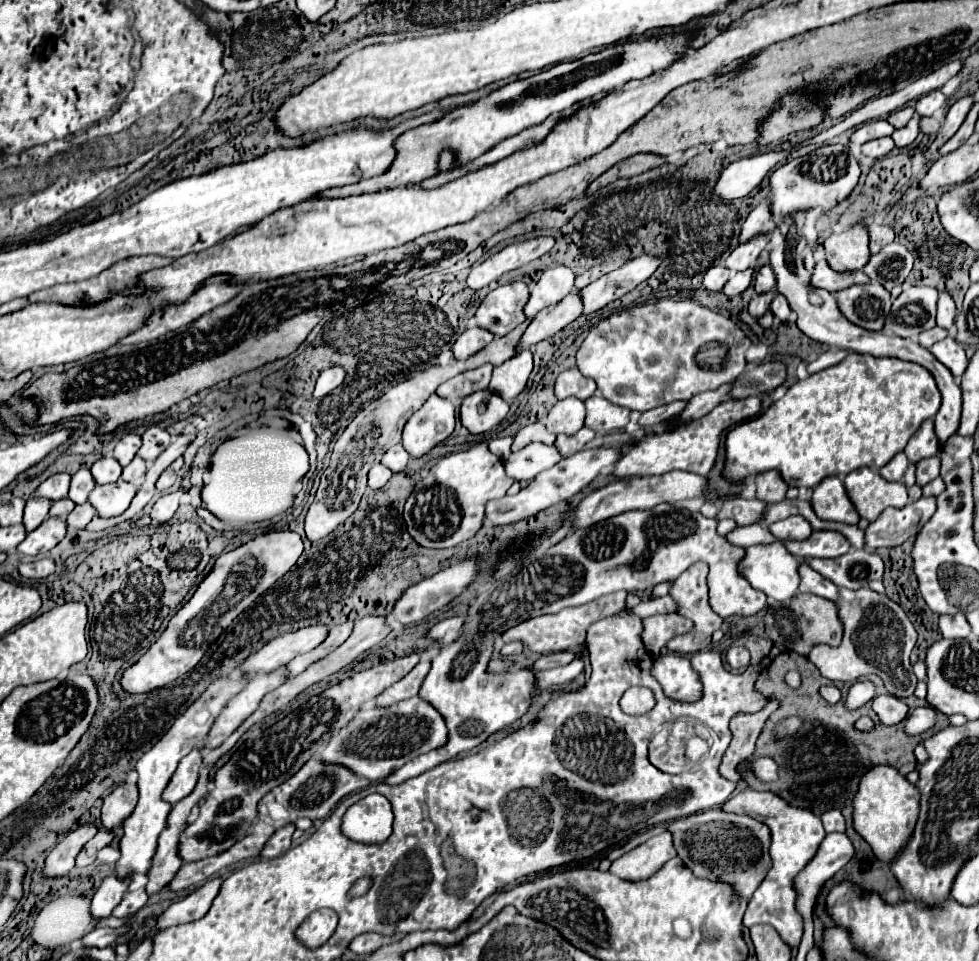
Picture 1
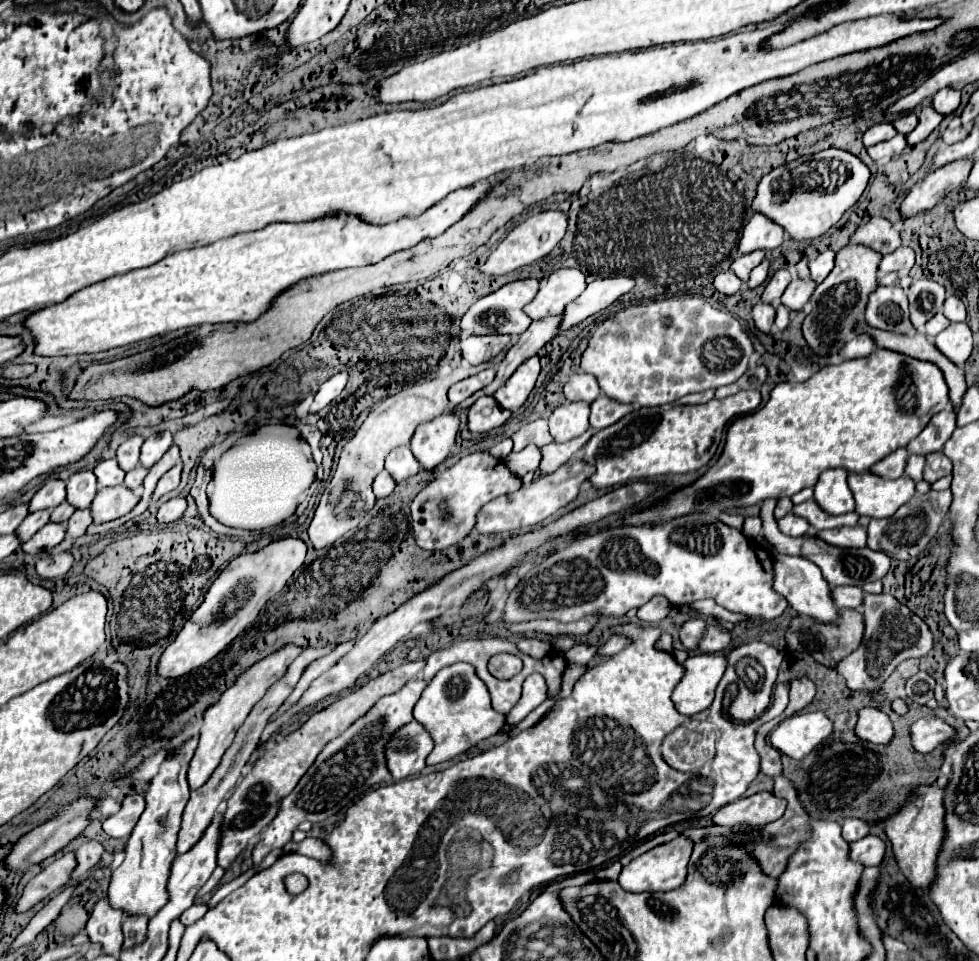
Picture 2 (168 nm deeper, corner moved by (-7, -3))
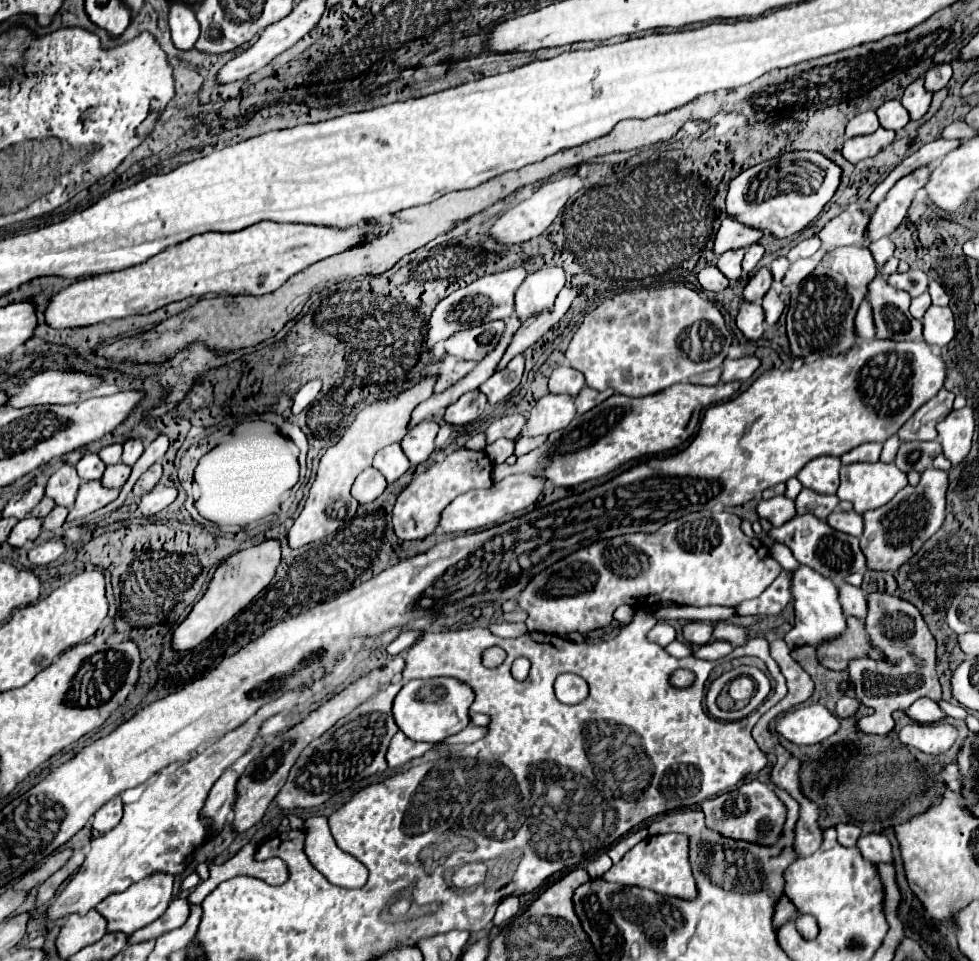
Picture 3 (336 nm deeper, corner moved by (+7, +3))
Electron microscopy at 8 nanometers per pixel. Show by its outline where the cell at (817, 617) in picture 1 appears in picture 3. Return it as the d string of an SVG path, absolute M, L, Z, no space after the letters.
M846 617L846 631L838 639L830 639L830 643L820 643L816 647L818 661L834 671L844 671L848 661L854 657L870 655L872 659L884 659L880 651L872 651L868 645L868 637L864 631L864 623L854 617Z

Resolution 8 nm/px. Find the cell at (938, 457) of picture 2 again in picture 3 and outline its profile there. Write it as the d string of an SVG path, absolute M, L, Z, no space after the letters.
M928 441L928 443L900 443L900 451L896 455L896 465L908 473L908 471L926 471L932 467L932 461L936 455L942 453L942 447L938 441Z

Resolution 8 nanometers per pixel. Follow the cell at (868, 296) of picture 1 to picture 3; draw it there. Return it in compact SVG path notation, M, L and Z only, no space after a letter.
M874 277L866 301L872 307L872 317L876 325L876 335L880 339L894 341L920 341L922 321L916 321L910 311L910 295L906 291L890 287L884 277Z

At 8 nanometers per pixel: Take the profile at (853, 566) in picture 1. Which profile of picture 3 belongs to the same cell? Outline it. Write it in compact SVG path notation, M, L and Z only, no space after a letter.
M796 515L788 523L784 523L778 529L770 529L766 533L776 543L784 543L798 563L812 567L820 575L826 575L830 581L840 583L852 573L864 573L866 571L866 557L858 547L858 539L840 531L834 531L826 521L816 519L814 515Z

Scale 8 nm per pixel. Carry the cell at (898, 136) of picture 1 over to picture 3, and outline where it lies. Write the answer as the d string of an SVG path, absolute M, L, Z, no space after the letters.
M920 77L906 87L904 97L900 101L906 107L906 111L910 113L910 121L918 121L926 115L926 111L930 107L930 99L932 99L932 93L928 93L924 89L924 79Z

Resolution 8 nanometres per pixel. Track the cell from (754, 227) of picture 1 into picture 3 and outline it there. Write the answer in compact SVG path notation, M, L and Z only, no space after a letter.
M726 217L716 233L714 239L714 253L722 255L724 251L730 249L740 249L740 247L750 247L762 239L762 231L756 227L746 227L744 223L738 223L736 219Z

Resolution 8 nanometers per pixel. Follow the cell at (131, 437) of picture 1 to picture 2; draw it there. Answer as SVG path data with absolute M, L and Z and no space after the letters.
M134 435L134 437L130 437L128 441L124 441L124 443L118 447L116 459L118 459L118 463L120 463L120 469L130 471L130 469L134 469L134 467L138 465L138 457L140 457L140 447L142 447L142 443L144 443L144 439L138 437L138 435Z

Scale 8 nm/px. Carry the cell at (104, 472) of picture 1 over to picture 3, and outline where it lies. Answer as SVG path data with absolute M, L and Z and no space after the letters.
M86 453L86 455L78 461L76 469L78 469L78 475L80 475L82 481L92 481L92 479L102 479L106 465L102 463L102 459L100 459L98 455Z

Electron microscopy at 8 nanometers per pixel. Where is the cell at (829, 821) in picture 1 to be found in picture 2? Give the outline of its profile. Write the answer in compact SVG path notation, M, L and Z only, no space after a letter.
M848 819L842 823L842 837L852 843L852 841L858 841L862 837L866 837L870 833L870 825L860 821L860 819Z

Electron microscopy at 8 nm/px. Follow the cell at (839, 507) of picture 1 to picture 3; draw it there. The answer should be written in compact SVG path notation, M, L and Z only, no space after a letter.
M818 457L810 461L796 479L806 487L820 495L834 495L838 489L838 469L840 469L838 457Z

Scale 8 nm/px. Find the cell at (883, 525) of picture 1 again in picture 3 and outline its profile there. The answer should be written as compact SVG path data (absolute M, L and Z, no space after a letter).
M926 469L916 487L908 485L880 509L864 513L864 533L860 537L860 549L868 559L868 569L874 571L898 569L924 545L928 537L932 537L942 527L946 489L948 489L948 475L938 469Z

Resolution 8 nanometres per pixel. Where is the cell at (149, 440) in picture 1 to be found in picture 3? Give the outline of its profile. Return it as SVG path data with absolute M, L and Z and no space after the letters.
M128 439L124 443L124 455L122 455L122 463L126 465L134 465L138 461L138 457L144 453L144 445L142 445L142 439Z

